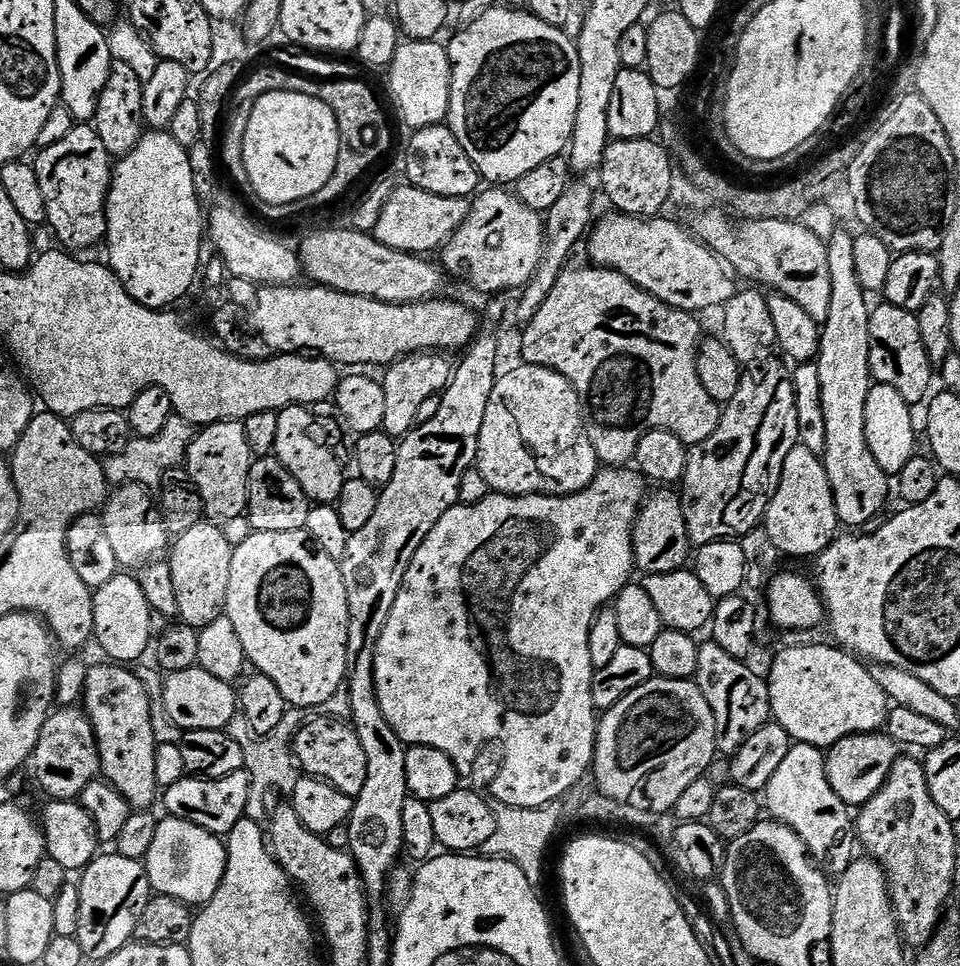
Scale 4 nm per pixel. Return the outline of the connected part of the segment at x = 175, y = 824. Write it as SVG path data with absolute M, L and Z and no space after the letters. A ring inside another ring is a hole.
M168 816L158 823L144 865L156 894L174 897L189 906L203 906L217 893L225 874L226 858L227 847L219 837L194 823Z

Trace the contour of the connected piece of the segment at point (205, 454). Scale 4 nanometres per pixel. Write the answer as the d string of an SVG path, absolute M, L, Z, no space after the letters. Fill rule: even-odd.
M223 420L201 427L186 449L186 467L204 503L209 521L223 522L245 515L248 510L248 479L254 455L243 423Z

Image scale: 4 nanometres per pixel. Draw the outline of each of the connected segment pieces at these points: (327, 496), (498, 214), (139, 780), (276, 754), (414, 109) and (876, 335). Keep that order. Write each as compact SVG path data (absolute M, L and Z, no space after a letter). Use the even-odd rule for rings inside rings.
M291 404L282 408L277 418L277 438L274 449L276 459L294 474L298 486L307 494L309 501L316 504L335 505L342 494L342 486L346 479L345 465L325 446L319 435L314 434L311 407L302 404Z
M492 186L487 190L489 192L481 191L471 201L466 222L462 222L459 230L444 243L438 260L449 277L461 276L462 279L469 280L480 292L504 294L500 292L523 288L534 274L544 249L544 221L541 213L530 210L530 206L523 204L515 191L505 190L500 186Z
M93 663L89 667L82 699L82 710L92 723L96 749L100 752L100 776L126 798L129 809L148 810L158 800L155 780L158 738L152 725L152 700L148 697L147 686L131 672L131 667L103 663Z
M290 708L283 716L282 720L278 722L275 730L270 734L256 739L252 728L247 722L244 715L237 712L232 716L228 723L227 732L231 734L236 742L242 746L244 770L251 776L251 792L248 795L247 810L245 815L249 819L259 819L260 814L267 811L264 798L266 794L272 790L280 790L284 794L290 794L297 784L300 777L300 770L296 762L293 761L291 755L291 742L295 739L297 729L304 720L303 711L301 709Z
M405 39L398 46L392 63L386 69L388 75L388 92L392 95L392 104L400 115L402 123L408 130L429 128L435 124L447 121L450 110L450 86L452 85L452 63L448 57L448 49L443 43L436 40L410 40Z
M880 302L877 308L875 305L871 314L870 370L873 381L898 390L898 394L902 394L908 404L923 405L929 395L928 387L932 384L934 365L930 358L926 358L926 346L922 346L922 334L918 334L916 314L887 302Z

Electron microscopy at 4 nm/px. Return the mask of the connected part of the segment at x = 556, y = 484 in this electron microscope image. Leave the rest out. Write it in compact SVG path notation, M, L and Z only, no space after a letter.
M526 363L519 367L497 379L494 394L486 402L474 467L486 478L489 489L502 496L569 496L580 492L596 477L598 461L584 425L578 394L569 380L553 368Z

